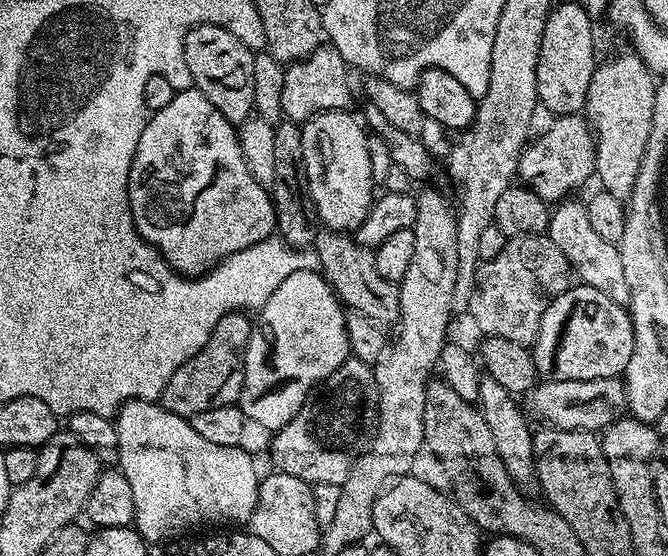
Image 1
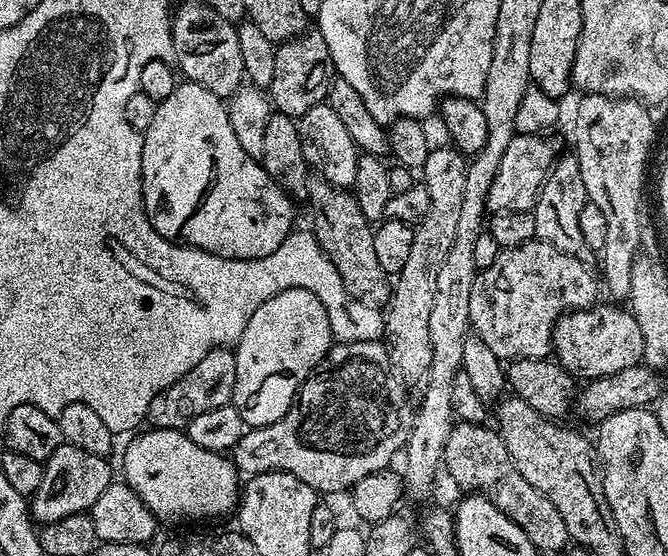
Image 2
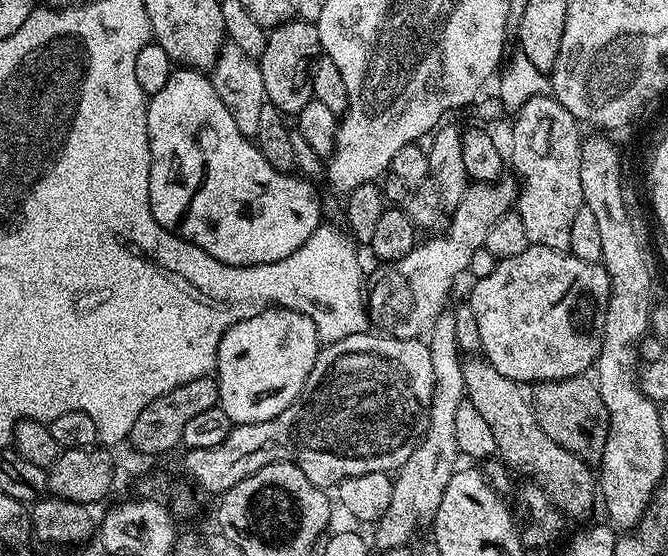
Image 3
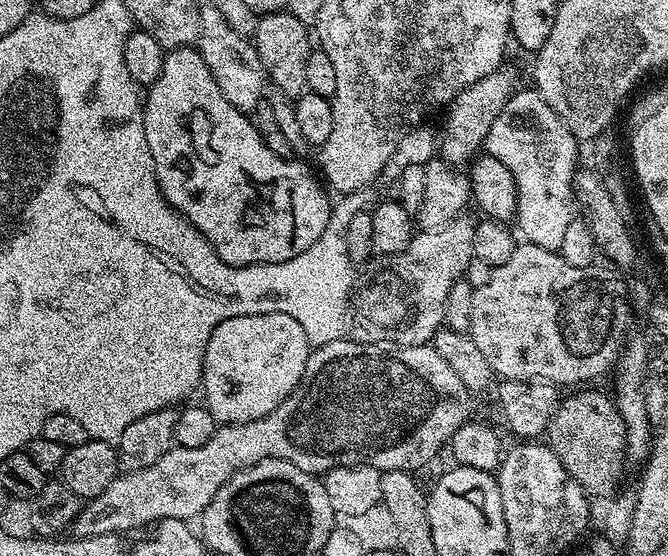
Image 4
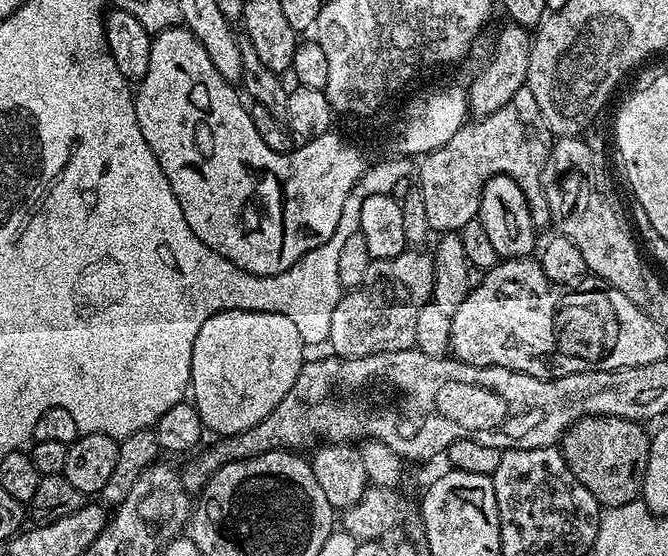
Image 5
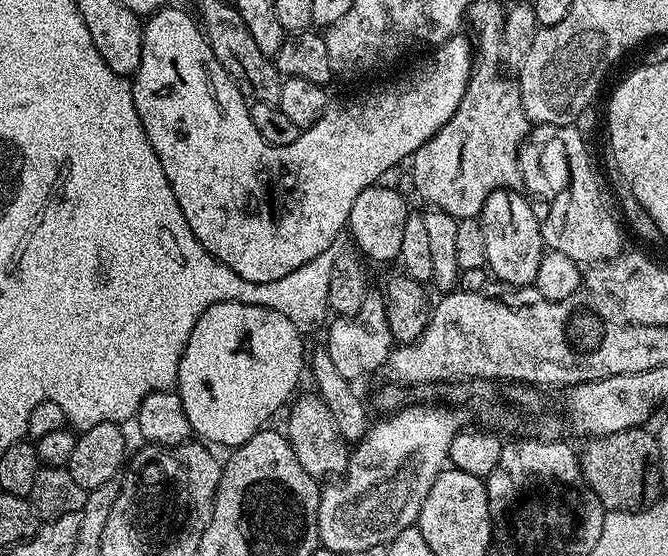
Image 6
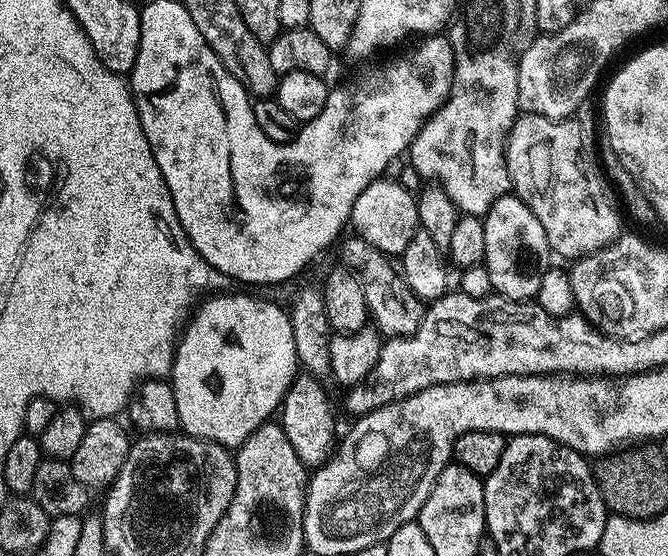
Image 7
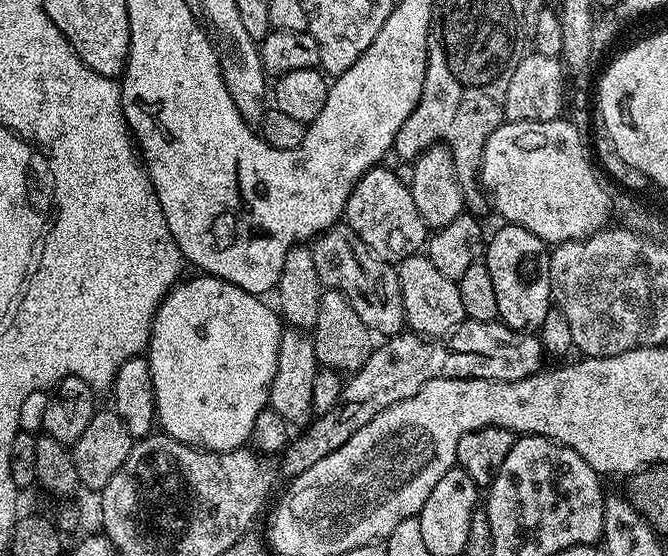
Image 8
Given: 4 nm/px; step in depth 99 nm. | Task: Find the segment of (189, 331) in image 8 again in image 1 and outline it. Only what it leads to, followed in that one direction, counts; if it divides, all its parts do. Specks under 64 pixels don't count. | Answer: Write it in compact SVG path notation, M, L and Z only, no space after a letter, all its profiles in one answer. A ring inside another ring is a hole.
M298 270L270 294L270 298L259 309L260 321L255 321L248 344L244 347L244 385L238 401L244 411L244 419L260 428L269 428L275 434L279 428L286 426L294 414L309 399L313 391L312 384L319 385L327 380L330 373L338 370L342 362L349 359L348 322L346 309L328 281L319 271Z

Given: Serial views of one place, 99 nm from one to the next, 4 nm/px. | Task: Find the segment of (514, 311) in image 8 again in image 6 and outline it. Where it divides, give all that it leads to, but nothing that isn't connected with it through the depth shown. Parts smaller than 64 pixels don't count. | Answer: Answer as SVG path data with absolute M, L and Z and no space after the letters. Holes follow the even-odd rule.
M496 188L490 198L482 206L479 214L479 222L482 226L482 238L486 238L486 265L489 273L496 276L504 283L504 286L532 286L538 278L538 266L545 254L544 239L540 233L540 219L536 217L536 211L532 208L529 197L519 191L510 188Z

